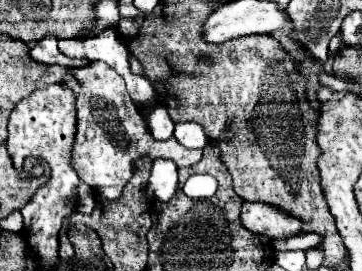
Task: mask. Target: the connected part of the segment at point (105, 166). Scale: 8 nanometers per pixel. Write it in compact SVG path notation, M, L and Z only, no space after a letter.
M91 62L85 68L71 70L61 80L61 84L69 86L77 96L77 140L75 140L75 150L73 150L73 168L77 170L79 178L85 184L89 184L101 198L105 198L109 202L117 200L123 192L123 186L129 182L129 178L133 178L135 162L141 158L151 158L151 160L169 158L175 162L178 168L191 167L201 160L201 150L189 150L189 148L181 146L175 138L159 142L149 134L139 110L135 108L135 104L131 102L131 98L127 94L123 78L113 68L105 66L105 62Z

